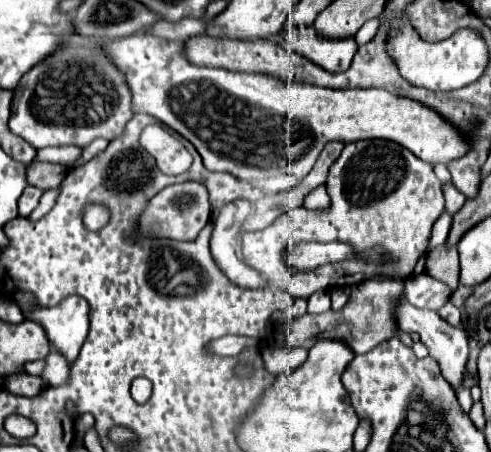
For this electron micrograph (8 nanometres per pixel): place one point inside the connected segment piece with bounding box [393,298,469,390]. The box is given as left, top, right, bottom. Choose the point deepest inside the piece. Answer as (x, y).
(448, 345)

